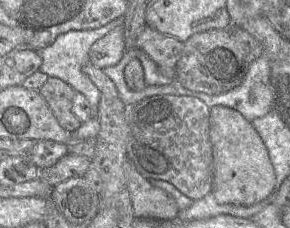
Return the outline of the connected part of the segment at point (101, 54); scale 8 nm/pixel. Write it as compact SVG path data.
M124 25L98 39L90 48L89 57L94 66L104 69L116 65L126 51Z

